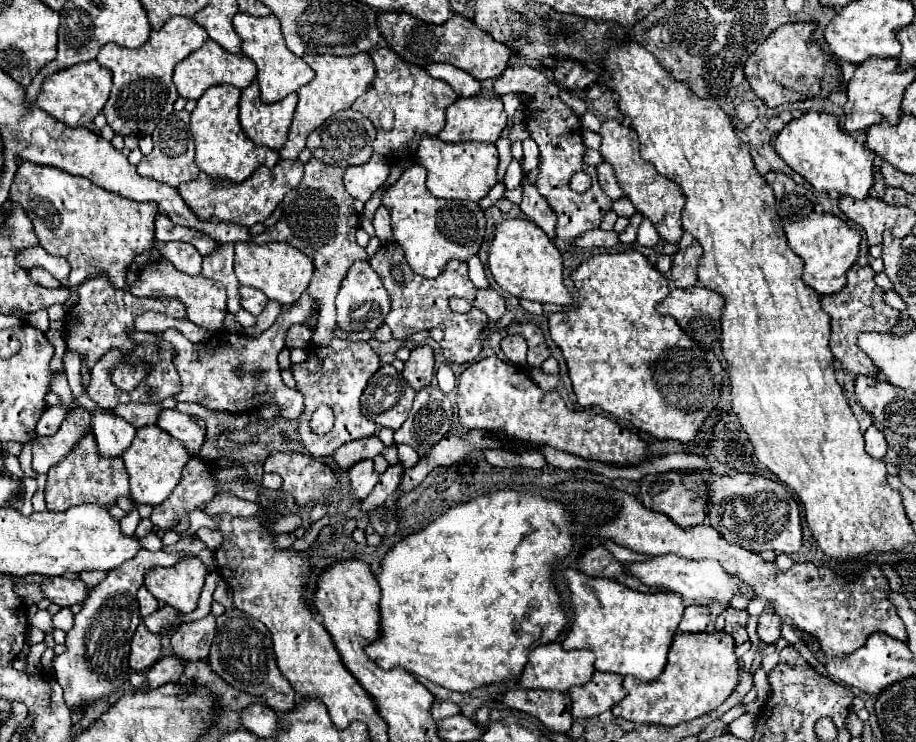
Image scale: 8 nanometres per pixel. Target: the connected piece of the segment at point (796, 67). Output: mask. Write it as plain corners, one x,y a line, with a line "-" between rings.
813,22
783,24
779,30
775,30
775,34
769,34
765,42
759,44
759,50
755,50
751,58
747,58
743,66
745,78
755,96
761,98
769,108
805,98
823,98
827,96
827,78
839,80
839,66
817,46
811,36
813,30

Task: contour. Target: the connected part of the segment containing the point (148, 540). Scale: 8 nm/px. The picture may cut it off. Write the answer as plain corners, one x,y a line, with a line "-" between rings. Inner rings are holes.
151,532
143,539
140,539
140,542
145,549
153,552
159,551
163,547
162,540
155,532

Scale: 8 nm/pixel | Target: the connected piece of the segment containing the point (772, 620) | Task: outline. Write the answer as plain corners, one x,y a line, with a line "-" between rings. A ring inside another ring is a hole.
767,604
767,610
759,616
757,634
765,644
775,644
781,638
781,620
773,614
771,604

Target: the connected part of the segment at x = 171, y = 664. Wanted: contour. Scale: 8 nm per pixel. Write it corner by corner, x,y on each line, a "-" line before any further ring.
167,656
161,658
149,672
147,672
147,684
151,690
167,684
167,682
177,682
179,676
183,674
183,664
177,656

